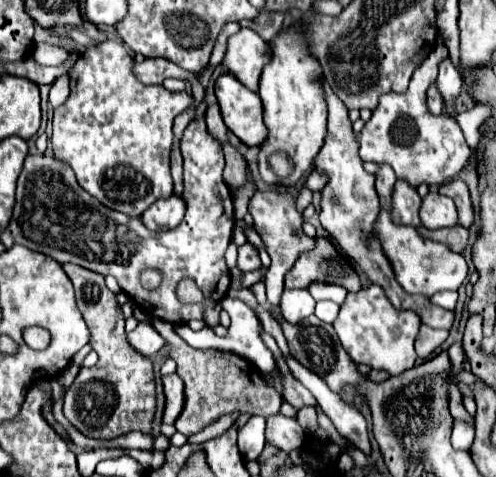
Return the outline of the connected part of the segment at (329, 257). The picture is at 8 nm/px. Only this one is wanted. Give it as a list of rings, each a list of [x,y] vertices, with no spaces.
[[[327,235],[315,237],[315,249],[303,253],[291,271],[285,275],[287,289],[307,289],[311,283],[333,283],[345,287],[349,293],[361,289],[357,271],[347,259],[335,249]]]

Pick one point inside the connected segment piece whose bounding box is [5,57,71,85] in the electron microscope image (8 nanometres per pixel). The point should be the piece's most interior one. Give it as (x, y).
(27, 68)

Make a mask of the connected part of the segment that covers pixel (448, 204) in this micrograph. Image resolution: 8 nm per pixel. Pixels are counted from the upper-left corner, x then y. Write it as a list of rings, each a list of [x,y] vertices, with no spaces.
[[[429,191],[423,197],[419,217],[421,217],[423,227],[427,229],[441,229],[441,227],[457,225],[455,203],[437,191]]]

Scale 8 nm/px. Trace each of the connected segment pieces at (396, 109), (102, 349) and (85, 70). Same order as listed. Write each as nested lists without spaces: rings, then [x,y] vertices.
[[[437,45],[427,59],[415,69],[409,89],[405,93],[387,93],[379,99],[377,109],[365,123],[359,135],[359,155],[363,161],[387,163],[393,167],[399,179],[407,179],[413,187],[421,183],[437,183],[455,179],[469,163],[471,149],[465,143],[463,131],[453,117],[433,117],[427,111],[425,91],[437,79],[437,67],[447,57],[447,47]]]
[[[65,263],[63,269],[75,287],[77,307],[81,309],[91,331],[91,345],[99,355],[97,365],[91,369],[83,367],[73,385],[67,389],[63,403],[65,417],[83,435],[95,439],[113,439],[127,435],[133,429],[151,429],[157,407],[153,363],[129,345],[125,335],[125,317],[115,293],[107,289],[105,277],[101,273],[73,263]]]
[[[103,41],[103,43],[97,45],[97,47],[87,47],[87,49],[79,55],[75,67],[73,67],[71,73],[69,73],[71,93],[69,93],[67,101],[65,101],[61,107],[55,109],[51,143],[53,143],[55,157],[61,159],[61,161],[67,161],[67,163],[73,167],[79,185],[81,185],[87,193],[91,193],[95,199],[99,199],[103,205],[107,205],[107,207],[111,207],[111,209],[115,209],[115,211],[121,211],[121,213],[125,213],[125,215],[129,215],[129,217],[139,217],[139,215],[141,215],[151,203],[155,203],[157,199],[167,199],[167,197],[173,195],[173,179],[171,179],[171,171],[169,171],[169,153],[171,153],[171,145],[173,145],[173,131],[171,131],[171,127],[173,127],[173,119],[175,119],[179,113],[183,113],[187,107],[193,105],[193,97],[191,97],[189,93],[185,93],[185,91],[181,91],[181,93],[179,93],[179,91],[167,91],[163,85],[143,85],[139,79],[135,79],[131,67],[133,67],[133,59],[131,59],[129,53],[125,53],[123,43],[119,43],[119,41]]]

